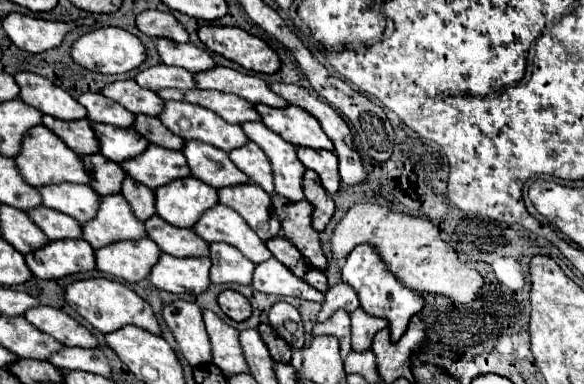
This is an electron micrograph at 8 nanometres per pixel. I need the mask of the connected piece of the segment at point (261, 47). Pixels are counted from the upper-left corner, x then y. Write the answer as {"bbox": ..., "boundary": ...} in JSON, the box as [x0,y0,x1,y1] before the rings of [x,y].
{"bbox":[198,26,280,74],"boundary":[[[202,26],[198,38],[208,50],[240,64],[244,70],[274,74],[280,68],[276,52],[266,42],[240,28]]]}

